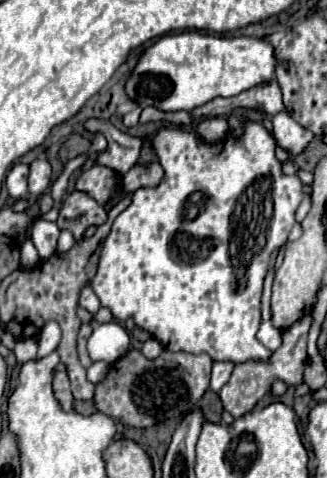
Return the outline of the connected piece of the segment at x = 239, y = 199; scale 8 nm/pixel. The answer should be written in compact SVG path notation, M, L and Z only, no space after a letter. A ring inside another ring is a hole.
M251 122L245 124L245 134L241 138L227 136L221 142L215 144L205 144L197 138L195 132L185 132L181 128L161 128L153 140L153 148L159 156L159 162L165 170L165 178L157 188L139 188L133 194L133 202L127 210L123 210L117 220L113 222L113 228L103 244L101 250L101 260L99 260L99 270L95 274L95 294L101 300L101 306L109 308L113 318L119 322L125 322L127 318L133 318L135 324L143 330L147 330L153 338L157 338L165 350L171 352L191 352L191 354L201 354L207 352L215 362L217 360L227 360L233 364L241 362L269 362L271 352L259 344L257 340L257 330L261 322L261 312L259 312L259 302L261 302L261 290L263 290L263 280L269 270L269 260L275 250L281 250L287 244L287 236L291 232L291 226L295 224L295 210L303 198L303 184L297 174L293 176L283 176L281 172L281 162L275 158L275 140L273 136L261 126L261 122Z

